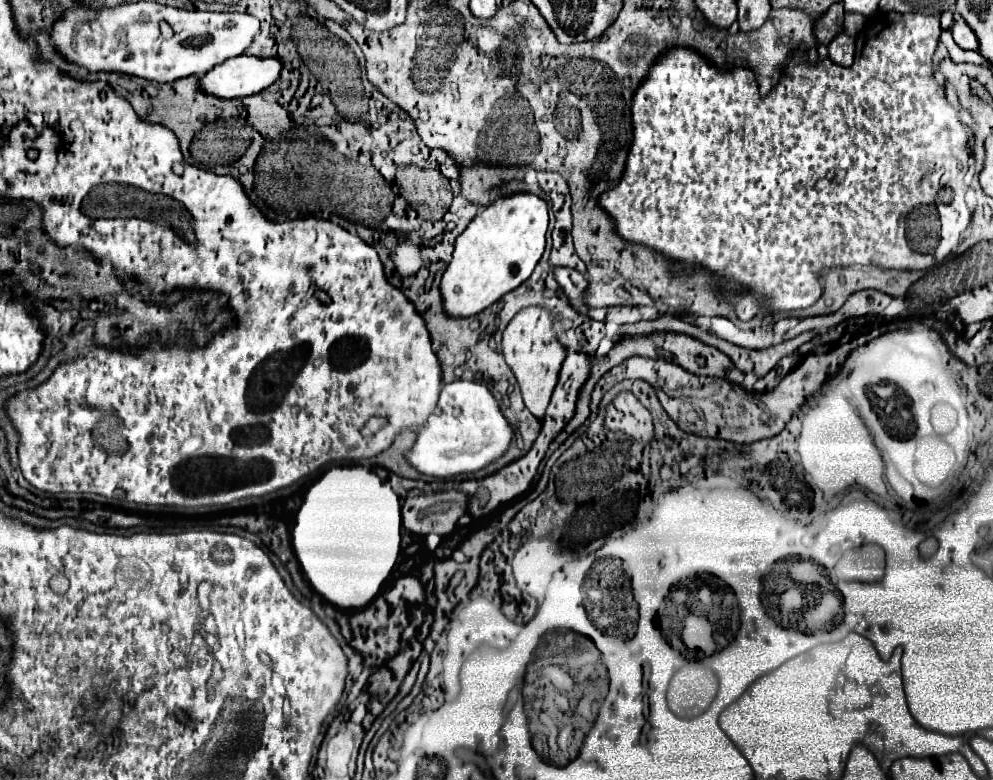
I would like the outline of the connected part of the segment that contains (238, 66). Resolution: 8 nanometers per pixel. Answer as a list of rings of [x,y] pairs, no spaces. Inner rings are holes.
[[[241,54],[231,60],[225,60],[223,64],[217,64],[215,68],[199,76],[199,92],[207,96],[223,98],[223,100],[243,98],[265,90],[269,84],[273,84],[279,78],[279,72],[281,72],[281,62],[277,58],[253,58],[253,56]]]

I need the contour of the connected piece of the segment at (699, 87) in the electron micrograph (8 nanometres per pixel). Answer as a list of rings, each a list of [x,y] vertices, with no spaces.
[[[879,12],[871,20],[867,30],[857,34],[857,52],[853,66],[845,68],[833,64],[829,58],[817,64],[807,62],[807,54],[795,52],[789,58],[787,70],[777,86],[773,86],[767,98],[759,96],[755,74],[747,68],[733,68],[731,72],[719,70],[707,64],[703,56],[689,48],[667,50],[649,72],[649,78],[639,86],[633,98],[633,146],[629,150],[627,168],[619,186],[605,192],[599,202],[617,222],[619,234],[627,242],[645,244],[683,268],[703,266],[719,280],[737,280],[745,286],[745,296],[733,294],[733,304],[739,320],[751,320],[763,304],[771,304],[773,310],[797,310],[809,308],[821,296],[819,274],[825,268],[873,264],[891,270],[925,270],[943,262],[961,242],[961,234],[969,226],[971,212],[965,202],[965,174],[969,160],[971,130],[961,124],[959,108],[945,98],[945,88],[935,80],[933,54],[939,44],[939,20],[937,16],[911,14],[899,16],[899,12]]]

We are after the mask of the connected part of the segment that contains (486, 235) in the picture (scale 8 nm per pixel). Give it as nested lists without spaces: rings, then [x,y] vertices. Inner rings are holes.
[[[535,194],[499,198],[495,204],[483,208],[465,232],[457,236],[453,258],[443,272],[441,298],[447,316],[473,318],[501,296],[521,286],[543,256],[547,224],[547,204]]]

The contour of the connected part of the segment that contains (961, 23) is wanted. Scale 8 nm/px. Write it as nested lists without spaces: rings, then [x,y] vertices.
[[[957,12],[953,14],[951,32],[953,32],[953,40],[957,42],[959,48],[975,50],[975,32],[971,32],[971,28],[967,28],[967,22]]]

